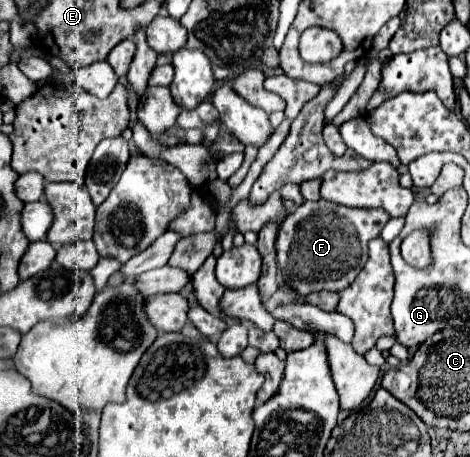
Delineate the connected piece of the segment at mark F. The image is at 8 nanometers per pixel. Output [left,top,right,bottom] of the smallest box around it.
[279,200,389,294]

